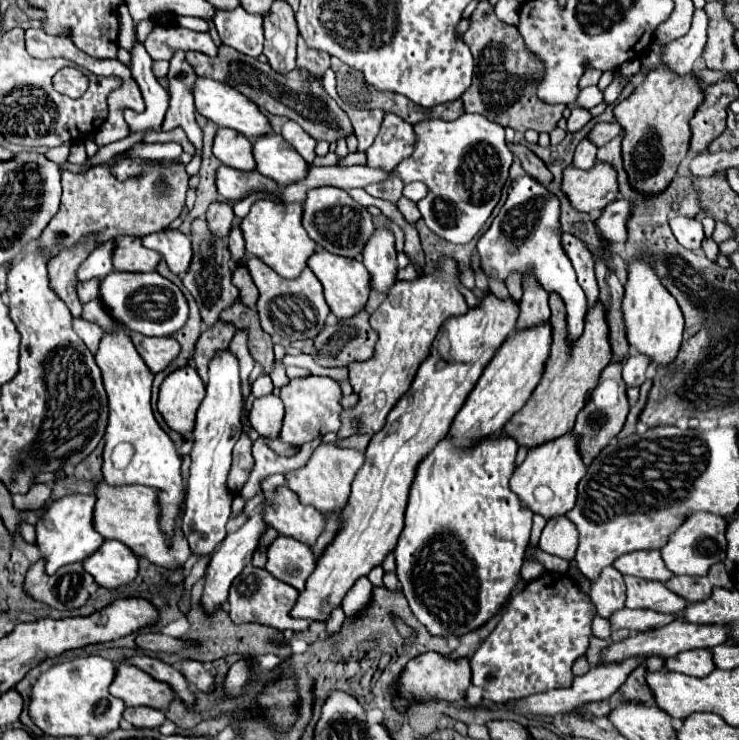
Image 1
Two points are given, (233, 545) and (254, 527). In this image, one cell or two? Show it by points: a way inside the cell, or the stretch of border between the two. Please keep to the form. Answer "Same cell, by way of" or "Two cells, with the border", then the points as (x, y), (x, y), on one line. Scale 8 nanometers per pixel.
Same cell, by way of (243, 537)

